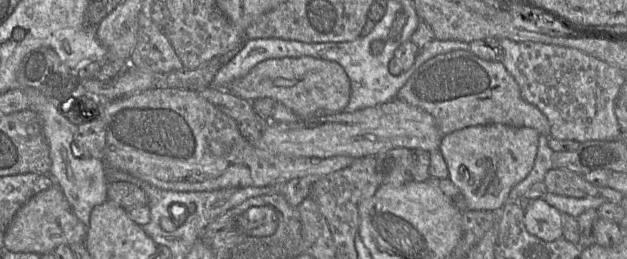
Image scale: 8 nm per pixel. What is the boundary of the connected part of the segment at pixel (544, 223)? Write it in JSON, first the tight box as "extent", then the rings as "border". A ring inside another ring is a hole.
{"extent":[524,198,563,242],"border":[[[542,198],[530,202],[525,210],[524,224],[531,235],[546,242],[555,241],[563,234],[561,213]]]}

